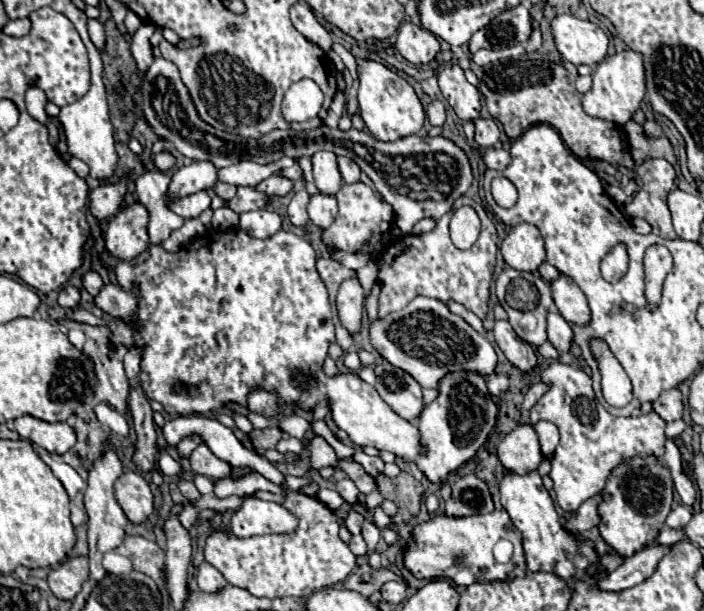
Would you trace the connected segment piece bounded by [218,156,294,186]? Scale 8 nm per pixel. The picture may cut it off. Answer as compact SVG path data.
M286 156L281 158L277 164L270 164L270 166L262 166L256 162L238 162L234 166L224 168L224 170L220 168L218 180L234 184L234 186L256 186L258 182L262 182L272 172L291 167L293 163L294 159Z

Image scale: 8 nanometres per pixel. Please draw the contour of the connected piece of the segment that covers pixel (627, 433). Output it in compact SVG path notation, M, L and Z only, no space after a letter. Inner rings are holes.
M558 360L544 370L542 382L552 384L552 388L530 410L530 420L532 424L548 420L560 430L560 444L552 456L550 478L554 482L558 504L566 512L576 512L582 502L598 494L604 488L610 472L624 460L630 460L632 456L656 456L658 460L662 458L666 422L660 420L656 412L642 414L638 418L612 416L596 400L590 376Z

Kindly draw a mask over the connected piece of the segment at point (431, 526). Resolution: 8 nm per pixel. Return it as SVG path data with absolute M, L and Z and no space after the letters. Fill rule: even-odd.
M506 510L466 518L436 514L428 522L422 522L414 528L410 546L404 550L404 564L416 578L446 578L458 586L470 586L474 582L490 580L512 580L516 576L524 576L528 570L522 550L522 536L514 530L514 524ZM500 538L506 538L516 546L516 556L508 564L500 564L492 556L492 548Z

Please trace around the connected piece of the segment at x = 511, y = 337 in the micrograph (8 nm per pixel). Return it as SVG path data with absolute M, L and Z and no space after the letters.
M496 320L494 340L496 340L498 348L504 352L504 356L510 360L510 364L514 364L520 372L530 372L532 368L536 368L536 352L534 352L534 348L528 342L520 340L516 336L510 322Z

